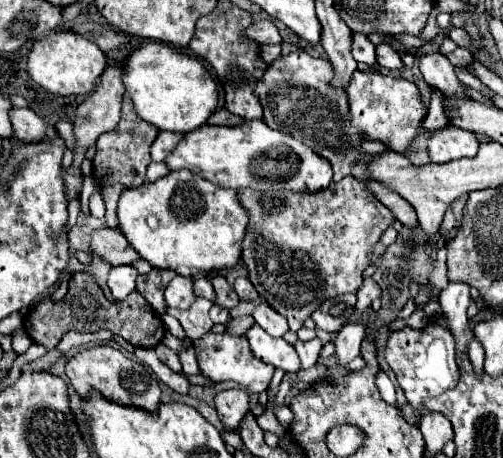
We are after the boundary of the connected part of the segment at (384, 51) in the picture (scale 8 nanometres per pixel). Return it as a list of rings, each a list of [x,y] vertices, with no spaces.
[[[379,44],[375,46],[375,54],[377,54],[377,64],[379,66],[385,66],[385,68],[403,68],[403,62],[401,62],[401,56],[387,44]]]

